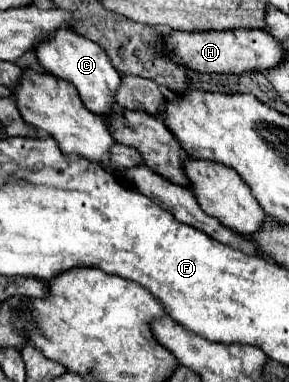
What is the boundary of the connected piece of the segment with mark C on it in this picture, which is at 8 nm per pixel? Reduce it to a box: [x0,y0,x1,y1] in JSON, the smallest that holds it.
[35,27,121,115]

